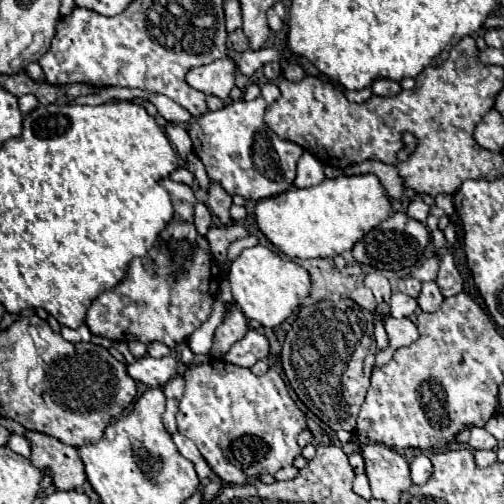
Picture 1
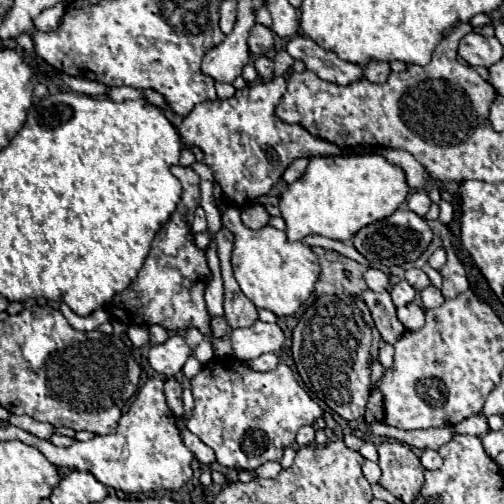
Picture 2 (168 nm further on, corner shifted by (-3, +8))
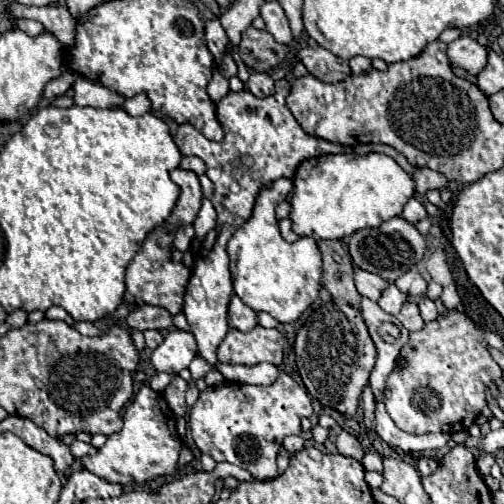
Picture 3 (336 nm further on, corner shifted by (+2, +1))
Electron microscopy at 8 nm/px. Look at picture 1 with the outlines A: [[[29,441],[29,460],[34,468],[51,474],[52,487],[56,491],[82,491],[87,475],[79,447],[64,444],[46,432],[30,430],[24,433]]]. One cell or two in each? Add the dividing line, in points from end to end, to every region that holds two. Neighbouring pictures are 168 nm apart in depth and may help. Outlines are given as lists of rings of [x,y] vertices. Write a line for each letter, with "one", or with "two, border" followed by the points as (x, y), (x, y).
A: one

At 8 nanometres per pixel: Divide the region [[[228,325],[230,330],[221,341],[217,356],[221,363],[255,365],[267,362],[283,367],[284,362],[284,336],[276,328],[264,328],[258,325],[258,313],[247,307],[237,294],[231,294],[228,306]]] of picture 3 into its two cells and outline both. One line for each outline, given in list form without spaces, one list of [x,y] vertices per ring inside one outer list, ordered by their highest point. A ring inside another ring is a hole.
[[[231,294],[228,306],[228,325],[238,331],[251,331],[258,325],[258,313],[247,307],[237,294]]]
[[[256,325],[247,332],[230,328],[217,349],[217,356],[221,363],[255,365],[267,362],[281,368],[284,346],[284,336],[276,328]]]

